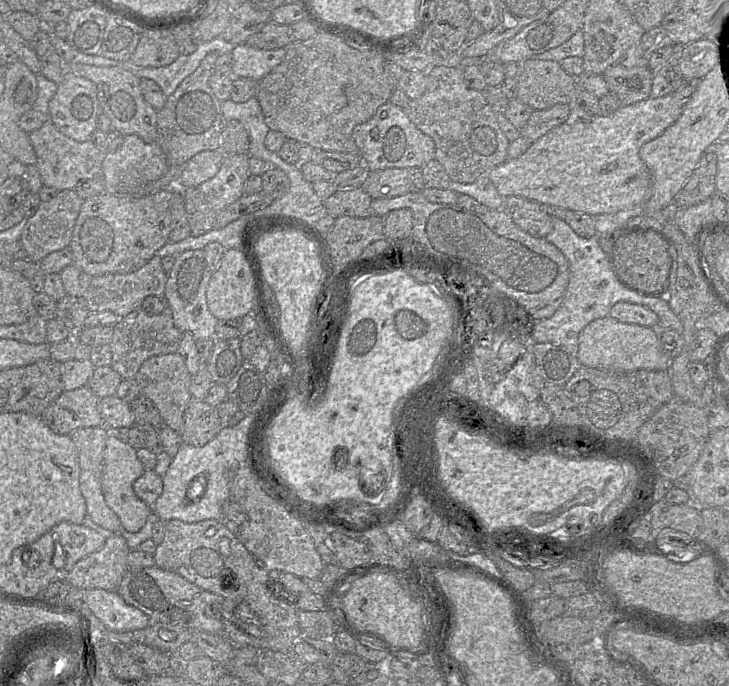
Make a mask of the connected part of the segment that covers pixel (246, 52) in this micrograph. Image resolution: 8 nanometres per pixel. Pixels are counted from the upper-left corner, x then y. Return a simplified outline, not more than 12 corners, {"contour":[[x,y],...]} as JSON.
{"contour":[[240,43],[230,53],[234,76],[260,81],[283,61],[285,48]]}

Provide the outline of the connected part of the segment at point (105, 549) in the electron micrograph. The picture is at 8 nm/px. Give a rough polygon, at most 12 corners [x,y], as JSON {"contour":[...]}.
{"contour":[[121,534],[79,560],[73,587],[118,590],[131,549]]}

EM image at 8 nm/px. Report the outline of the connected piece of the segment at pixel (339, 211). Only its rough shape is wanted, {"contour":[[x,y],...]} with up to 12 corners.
{"contour":[[360,188],[337,189],[327,213],[368,217],[372,198]]}

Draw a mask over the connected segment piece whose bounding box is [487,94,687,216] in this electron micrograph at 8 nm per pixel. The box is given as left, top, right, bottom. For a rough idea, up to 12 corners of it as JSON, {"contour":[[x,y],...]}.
{"contour":[[673,94],[564,123],[487,176],[503,198],[591,216],[642,205],[642,145]]}

